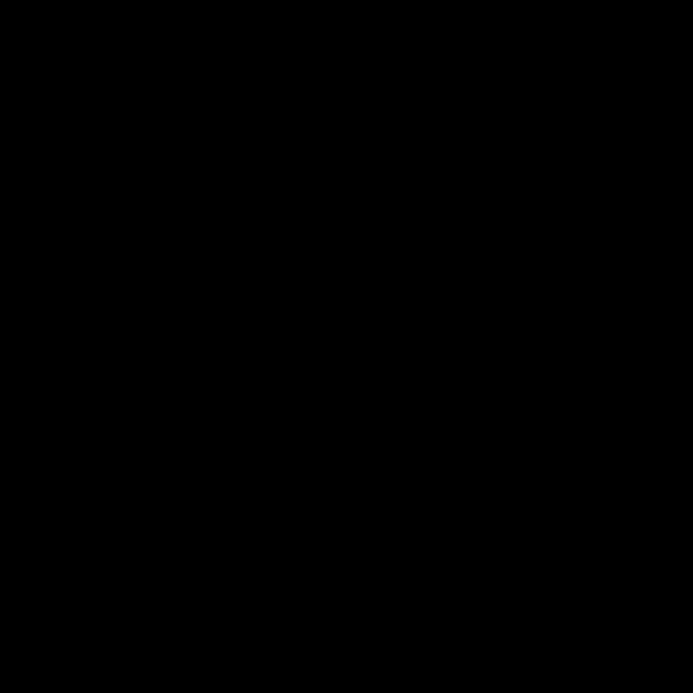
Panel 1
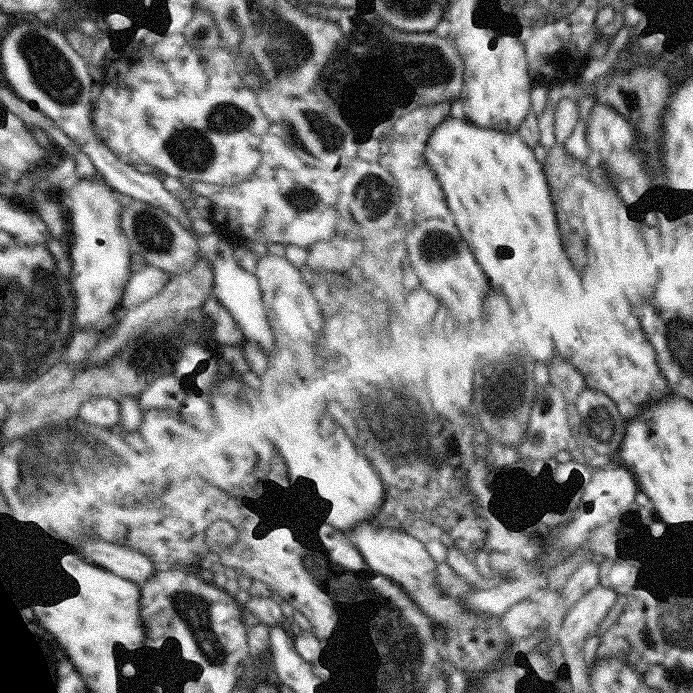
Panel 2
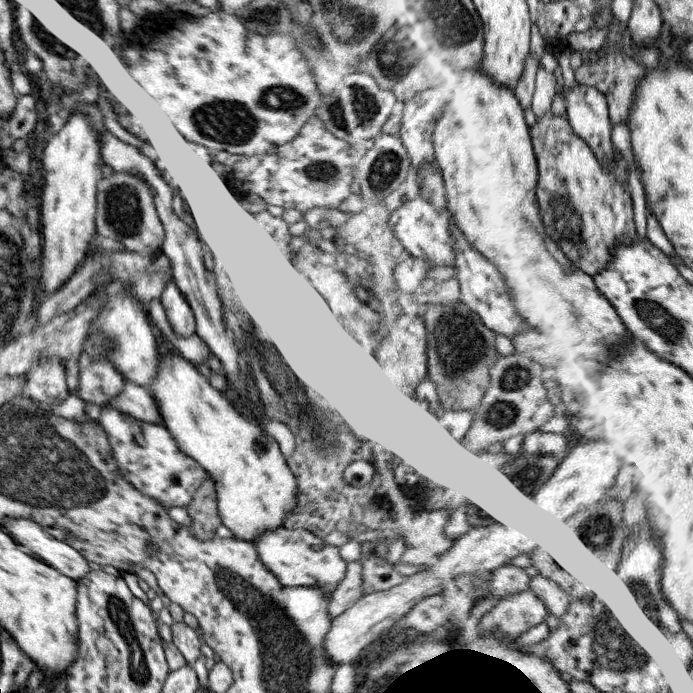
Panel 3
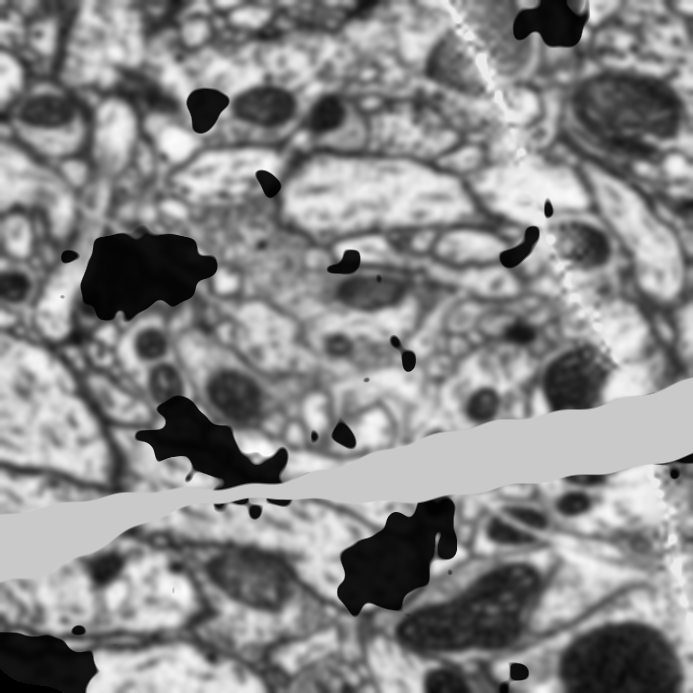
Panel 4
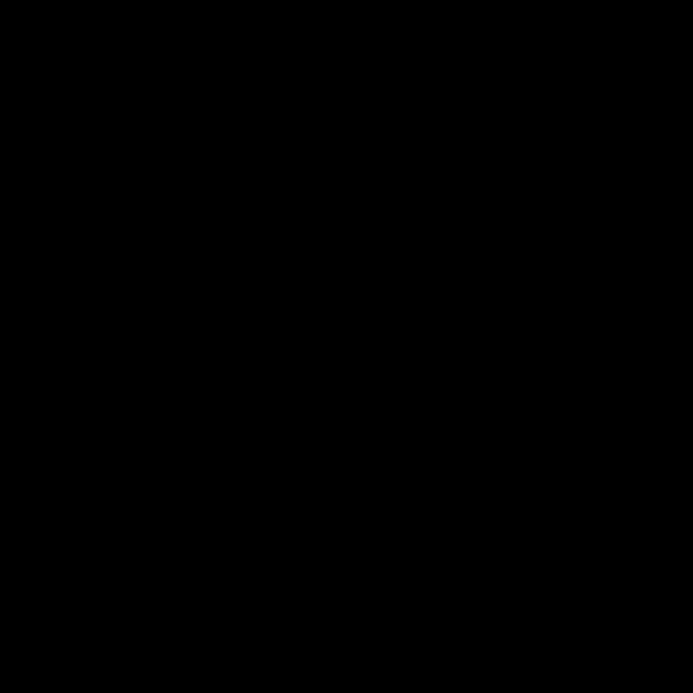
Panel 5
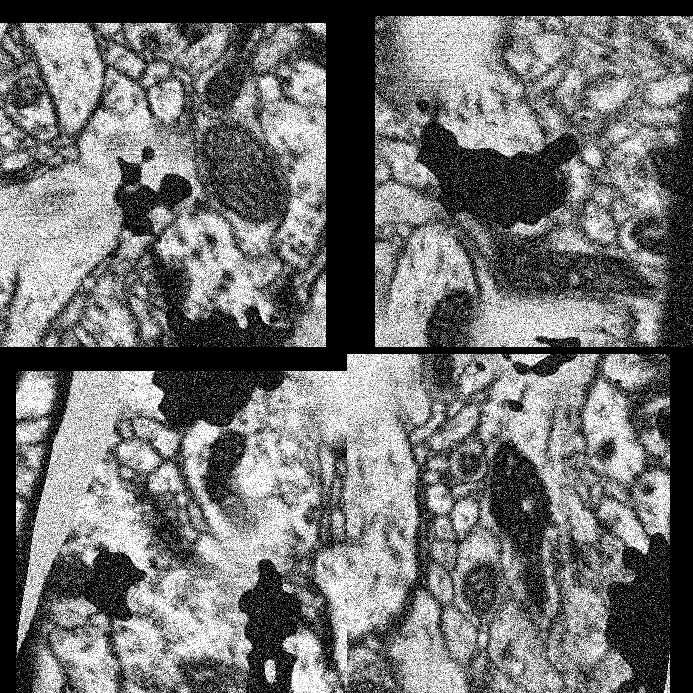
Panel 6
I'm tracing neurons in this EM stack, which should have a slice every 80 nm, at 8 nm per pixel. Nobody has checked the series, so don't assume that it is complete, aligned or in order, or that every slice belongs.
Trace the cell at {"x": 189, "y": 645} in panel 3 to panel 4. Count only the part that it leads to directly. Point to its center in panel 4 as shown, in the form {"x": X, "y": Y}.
{"x": 247, "y": 17}

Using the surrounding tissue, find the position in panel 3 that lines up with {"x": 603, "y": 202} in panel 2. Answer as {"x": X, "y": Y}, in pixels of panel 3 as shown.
{"x": 588, "y": 184}

